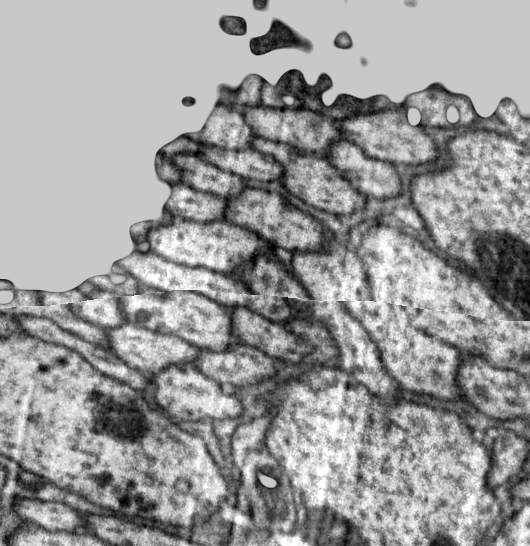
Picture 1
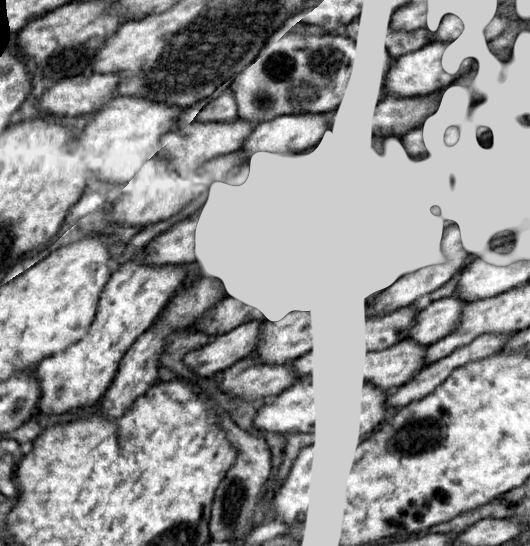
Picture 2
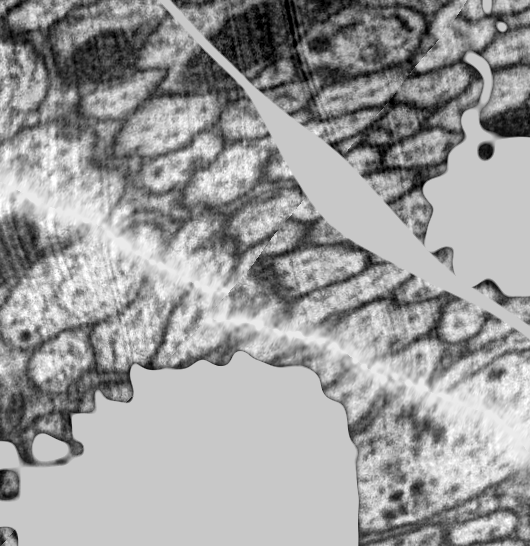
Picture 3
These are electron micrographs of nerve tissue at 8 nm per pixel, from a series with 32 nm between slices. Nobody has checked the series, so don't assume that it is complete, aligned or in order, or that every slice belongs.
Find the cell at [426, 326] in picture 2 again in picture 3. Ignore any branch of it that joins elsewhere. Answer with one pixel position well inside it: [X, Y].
[461, 318]

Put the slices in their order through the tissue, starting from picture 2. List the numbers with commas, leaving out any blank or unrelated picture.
2, 1, 3

